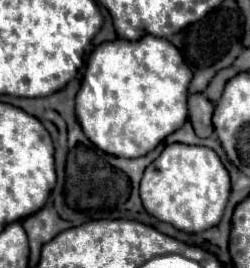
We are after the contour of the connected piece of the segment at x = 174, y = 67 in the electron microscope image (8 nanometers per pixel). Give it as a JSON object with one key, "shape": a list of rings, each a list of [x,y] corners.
{"shape":[[[161,37],[105,41],[87,59],[77,93],[77,119],[99,149],[117,157],[143,157],[187,121],[187,87],[193,73],[179,49]]]}

